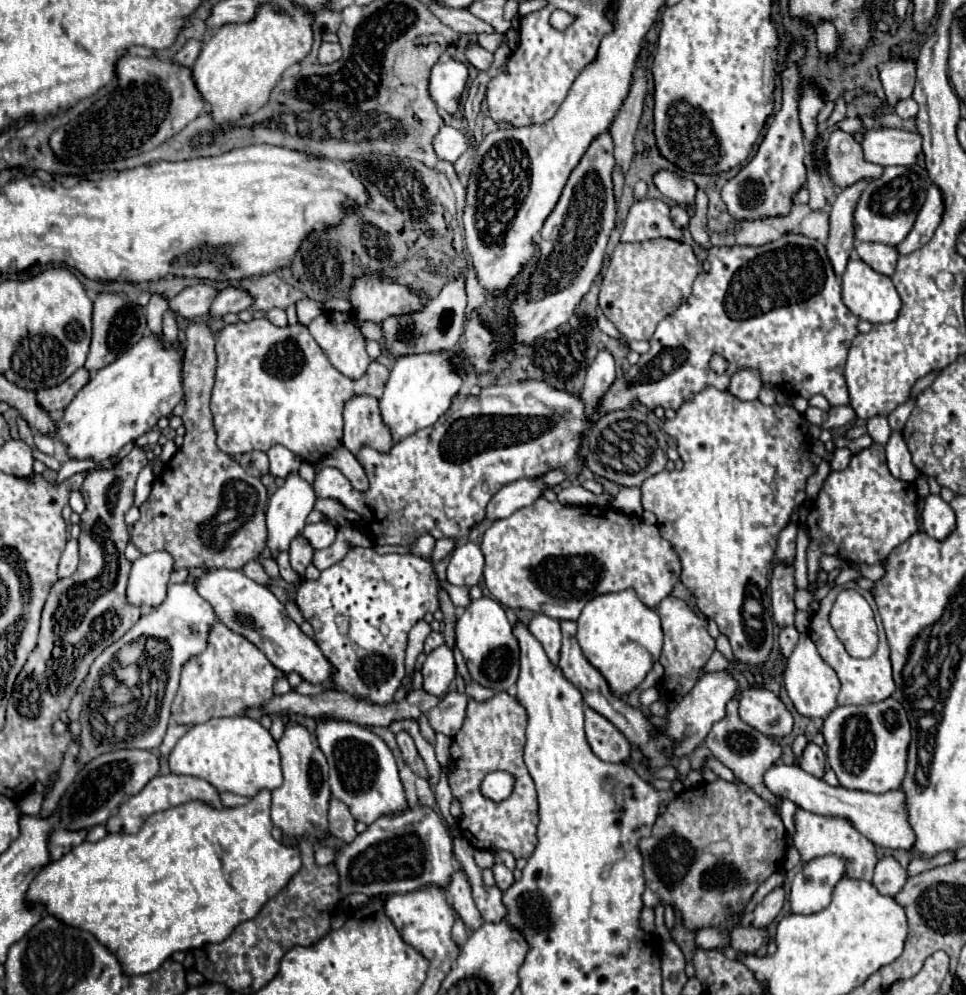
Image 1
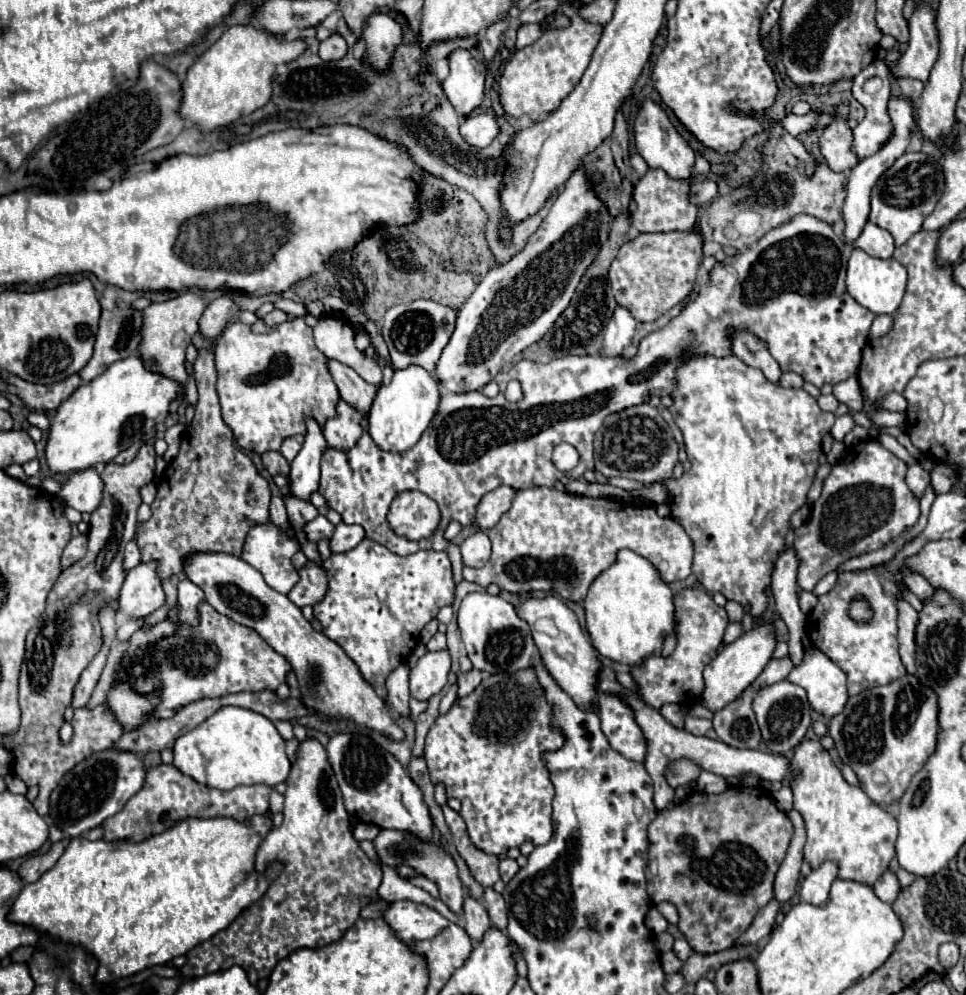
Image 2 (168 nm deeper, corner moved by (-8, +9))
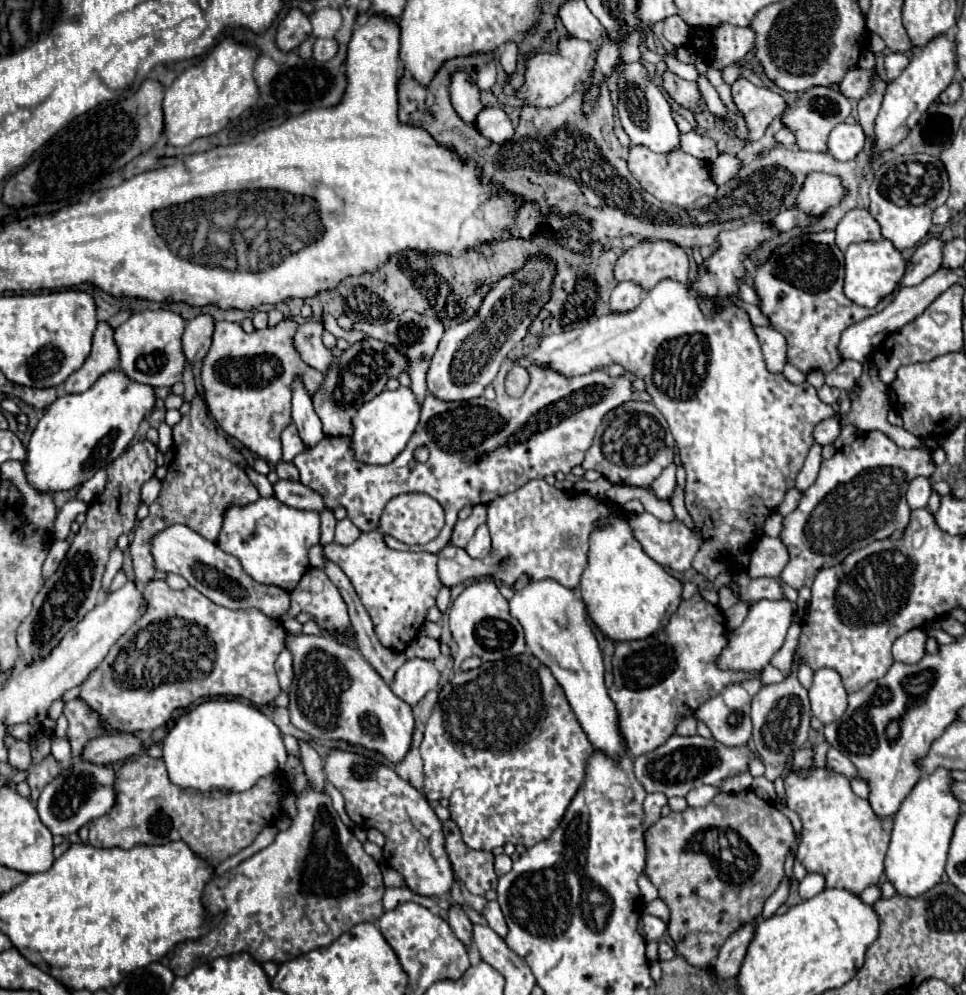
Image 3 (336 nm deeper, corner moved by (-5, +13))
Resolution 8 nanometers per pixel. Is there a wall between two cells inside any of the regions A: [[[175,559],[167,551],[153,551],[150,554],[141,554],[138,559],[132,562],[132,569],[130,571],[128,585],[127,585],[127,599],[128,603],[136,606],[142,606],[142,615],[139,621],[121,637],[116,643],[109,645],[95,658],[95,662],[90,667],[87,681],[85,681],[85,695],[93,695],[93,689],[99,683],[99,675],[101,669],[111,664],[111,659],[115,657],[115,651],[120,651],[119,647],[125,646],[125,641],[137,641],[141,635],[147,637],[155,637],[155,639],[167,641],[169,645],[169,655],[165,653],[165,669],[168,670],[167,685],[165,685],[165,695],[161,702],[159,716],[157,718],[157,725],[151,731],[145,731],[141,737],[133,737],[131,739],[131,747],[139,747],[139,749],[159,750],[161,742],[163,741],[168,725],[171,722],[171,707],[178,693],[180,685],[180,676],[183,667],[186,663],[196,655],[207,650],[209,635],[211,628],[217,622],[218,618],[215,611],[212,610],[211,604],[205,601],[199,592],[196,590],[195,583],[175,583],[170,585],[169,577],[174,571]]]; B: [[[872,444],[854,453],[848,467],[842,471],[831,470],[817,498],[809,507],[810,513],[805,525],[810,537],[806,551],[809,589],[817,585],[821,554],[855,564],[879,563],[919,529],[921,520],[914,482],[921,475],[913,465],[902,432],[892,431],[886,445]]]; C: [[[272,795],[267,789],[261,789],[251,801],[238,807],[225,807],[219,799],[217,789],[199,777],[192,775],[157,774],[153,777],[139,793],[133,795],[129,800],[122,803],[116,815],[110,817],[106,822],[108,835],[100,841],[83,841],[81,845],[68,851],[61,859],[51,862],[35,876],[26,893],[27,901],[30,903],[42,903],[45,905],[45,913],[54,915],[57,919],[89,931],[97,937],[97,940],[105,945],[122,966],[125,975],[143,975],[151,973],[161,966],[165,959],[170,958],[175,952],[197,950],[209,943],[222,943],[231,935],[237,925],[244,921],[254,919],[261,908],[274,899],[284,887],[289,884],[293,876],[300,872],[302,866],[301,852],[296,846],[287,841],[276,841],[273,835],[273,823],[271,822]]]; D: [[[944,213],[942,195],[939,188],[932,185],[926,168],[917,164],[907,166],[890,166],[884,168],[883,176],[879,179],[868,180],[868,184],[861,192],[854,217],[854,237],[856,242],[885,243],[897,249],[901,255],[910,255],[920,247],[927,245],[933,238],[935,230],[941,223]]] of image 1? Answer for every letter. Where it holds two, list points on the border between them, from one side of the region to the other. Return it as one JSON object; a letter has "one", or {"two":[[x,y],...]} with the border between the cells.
{"A":{"two":[[168,584],[166,596],[160,603],[143,607]]},"B":{"two":[[884,445],[885,462],[888,470],[897,478],[913,484]]},"C":{"two":[[224,807],[215,807],[199,799],[188,800],[155,812],[137,832],[108,833]]},"D":{"two":[[931,183],[914,223],[906,235],[894,246]]}}

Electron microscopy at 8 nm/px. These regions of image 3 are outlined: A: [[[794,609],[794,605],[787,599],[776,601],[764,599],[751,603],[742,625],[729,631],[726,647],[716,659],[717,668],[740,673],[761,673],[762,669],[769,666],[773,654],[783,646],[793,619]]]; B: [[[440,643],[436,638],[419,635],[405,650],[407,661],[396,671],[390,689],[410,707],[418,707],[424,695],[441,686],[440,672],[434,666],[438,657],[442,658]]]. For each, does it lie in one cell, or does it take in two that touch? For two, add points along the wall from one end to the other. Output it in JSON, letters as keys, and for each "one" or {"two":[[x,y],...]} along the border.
{"A":"one","B":{"two":[[407,659],[422,657],[435,661]]}}

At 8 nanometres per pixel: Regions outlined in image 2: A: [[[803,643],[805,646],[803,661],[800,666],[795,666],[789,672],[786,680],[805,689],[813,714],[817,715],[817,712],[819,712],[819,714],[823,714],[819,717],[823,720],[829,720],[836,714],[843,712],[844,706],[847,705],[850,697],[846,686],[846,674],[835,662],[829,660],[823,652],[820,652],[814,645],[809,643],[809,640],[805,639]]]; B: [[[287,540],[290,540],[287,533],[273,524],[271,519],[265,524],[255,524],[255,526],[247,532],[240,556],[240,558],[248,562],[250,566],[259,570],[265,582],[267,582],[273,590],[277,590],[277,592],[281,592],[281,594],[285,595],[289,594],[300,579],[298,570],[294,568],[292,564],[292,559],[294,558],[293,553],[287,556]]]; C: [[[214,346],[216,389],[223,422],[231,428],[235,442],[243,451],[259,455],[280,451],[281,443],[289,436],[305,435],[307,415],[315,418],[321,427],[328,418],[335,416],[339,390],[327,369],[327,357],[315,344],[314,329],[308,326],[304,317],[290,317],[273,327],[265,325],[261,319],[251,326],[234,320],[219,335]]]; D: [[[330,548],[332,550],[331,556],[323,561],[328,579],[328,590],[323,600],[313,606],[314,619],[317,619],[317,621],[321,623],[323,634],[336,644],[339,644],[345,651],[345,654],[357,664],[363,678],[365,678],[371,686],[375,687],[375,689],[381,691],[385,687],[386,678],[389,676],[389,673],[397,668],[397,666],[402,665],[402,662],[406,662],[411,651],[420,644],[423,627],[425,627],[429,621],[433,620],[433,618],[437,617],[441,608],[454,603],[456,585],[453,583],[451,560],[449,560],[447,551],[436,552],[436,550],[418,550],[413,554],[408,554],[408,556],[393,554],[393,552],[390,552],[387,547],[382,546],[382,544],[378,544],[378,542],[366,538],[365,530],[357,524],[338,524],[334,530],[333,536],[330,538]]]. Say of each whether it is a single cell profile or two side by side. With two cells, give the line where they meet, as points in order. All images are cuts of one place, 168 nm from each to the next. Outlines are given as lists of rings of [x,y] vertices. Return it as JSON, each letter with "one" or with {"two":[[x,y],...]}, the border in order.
{"A":"one","B":"one","C":"one","D":{"two":[[365,538],[351,549],[332,553]]}}

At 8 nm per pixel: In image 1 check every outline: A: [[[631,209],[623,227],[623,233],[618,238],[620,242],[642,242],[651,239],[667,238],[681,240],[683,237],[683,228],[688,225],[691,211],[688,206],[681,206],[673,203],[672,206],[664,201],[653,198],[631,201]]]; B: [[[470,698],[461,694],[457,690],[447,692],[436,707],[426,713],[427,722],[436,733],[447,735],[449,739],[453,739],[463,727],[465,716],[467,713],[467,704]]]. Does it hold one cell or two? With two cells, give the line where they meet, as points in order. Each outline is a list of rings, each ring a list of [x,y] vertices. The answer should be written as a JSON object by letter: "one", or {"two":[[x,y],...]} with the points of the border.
{"A":{"two":[[670,206],[669,216],[671,222],[675,226],[682,228]]},"B":"one"}

